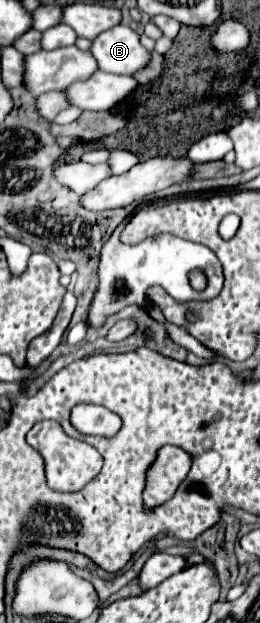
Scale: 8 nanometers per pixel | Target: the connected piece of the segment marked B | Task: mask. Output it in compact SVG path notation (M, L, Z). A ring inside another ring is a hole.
M124 24L102 32L92 42L90 52L98 60L100 70L112 74L134 76L150 62L150 52L140 44L138 32Z

